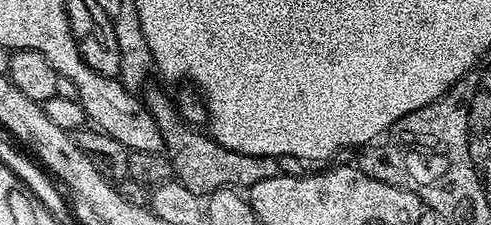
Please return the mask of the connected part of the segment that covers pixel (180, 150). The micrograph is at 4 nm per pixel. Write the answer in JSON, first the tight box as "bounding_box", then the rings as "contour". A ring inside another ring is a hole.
{"bounding_box":[142,90,278,196],"contour":[[[152,90],[142,96],[144,105],[150,110],[158,130],[162,132],[163,151],[170,162],[175,179],[192,193],[209,196],[222,188],[247,190],[254,182],[266,182],[278,174],[277,157],[242,154],[240,151],[224,147],[207,133],[200,133],[190,128],[179,116],[171,100],[162,92]]]}

